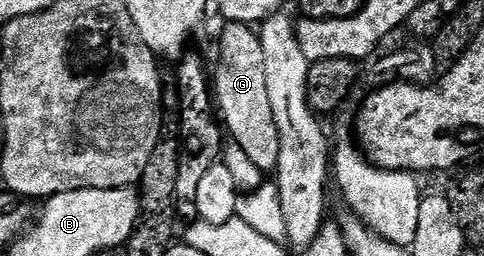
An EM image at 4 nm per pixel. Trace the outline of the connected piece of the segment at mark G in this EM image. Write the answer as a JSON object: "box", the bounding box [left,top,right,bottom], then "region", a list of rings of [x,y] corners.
{"box":[214,21,278,174],"region":[[[229,21],[223,26],[225,29],[220,33],[220,66],[217,67],[216,73],[214,69],[214,101],[218,106],[218,117],[222,122],[223,128],[226,130],[227,136],[230,138],[231,144],[237,149],[241,149],[246,155],[246,159],[250,159],[252,169],[271,174],[275,170],[278,163],[278,127],[274,123],[274,111],[270,111],[270,94],[266,91],[266,63],[262,60],[262,43],[260,42],[260,34],[253,26],[243,25],[241,21]]]}

